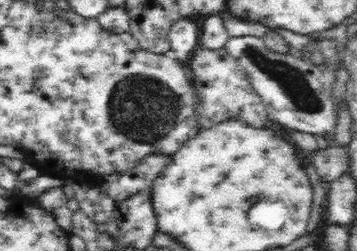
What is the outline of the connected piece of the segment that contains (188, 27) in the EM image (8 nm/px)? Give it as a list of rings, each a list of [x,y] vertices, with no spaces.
[[[183,17],[178,19],[169,31],[170,54],[179,62],[187,59],[196,50],[201,35],[199,18]]]

